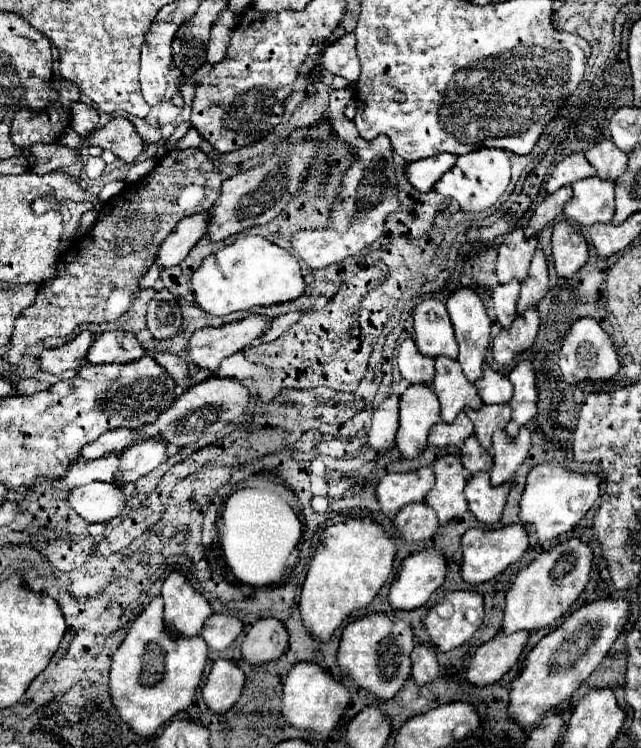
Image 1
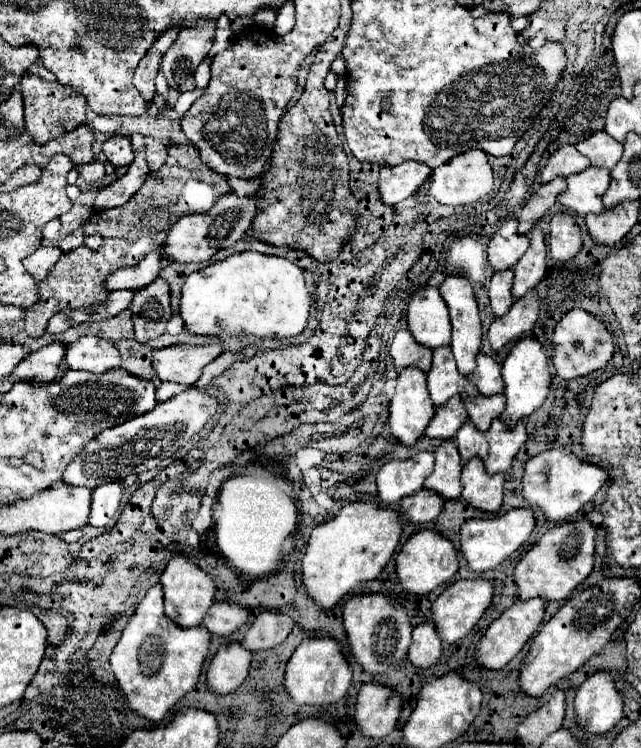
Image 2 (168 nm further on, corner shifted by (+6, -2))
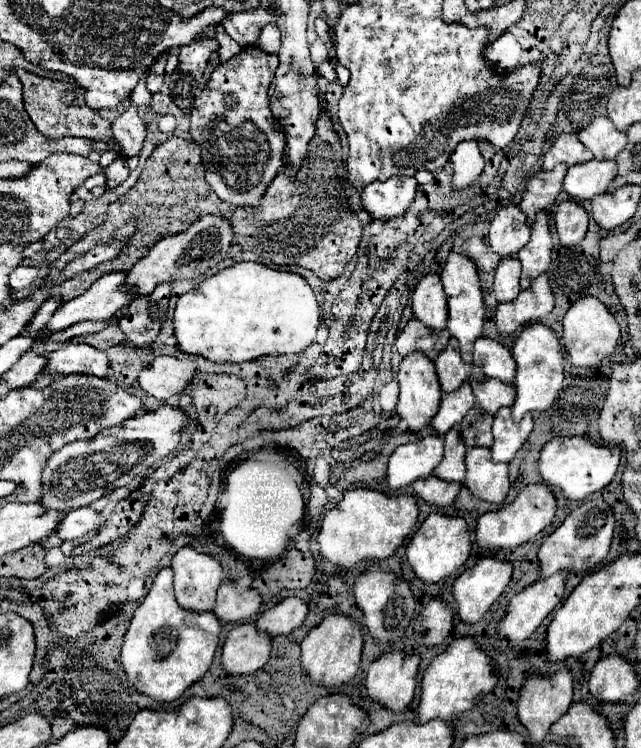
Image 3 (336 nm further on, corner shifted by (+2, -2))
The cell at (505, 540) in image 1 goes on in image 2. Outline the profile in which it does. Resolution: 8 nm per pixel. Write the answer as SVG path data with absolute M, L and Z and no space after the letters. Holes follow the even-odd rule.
M512 508L496 518L474 518L468 520L460 530L462 552L468 560L468 568L476 574L482 574L490 568L496 568L500 562L510 558L532 534L534 530L534 512L530 508Z

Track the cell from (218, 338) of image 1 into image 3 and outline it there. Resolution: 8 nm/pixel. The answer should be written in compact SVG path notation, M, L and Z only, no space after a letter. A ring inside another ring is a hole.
M156 356L138 376L144 392L158 400L180 394L196 376L196 364L174 356Z

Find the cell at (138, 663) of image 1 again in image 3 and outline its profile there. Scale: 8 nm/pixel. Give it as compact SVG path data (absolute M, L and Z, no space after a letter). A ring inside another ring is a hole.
M164 568L154 578L148 596L134 610L120 656L126 678L134 684L134 688L162 704L180 698L186 688L190 688L206 674L220 636L220 622L216 616L212 616L212 612L194 614L182 612L182 608L176 606L172 574L174 572L170 568Z

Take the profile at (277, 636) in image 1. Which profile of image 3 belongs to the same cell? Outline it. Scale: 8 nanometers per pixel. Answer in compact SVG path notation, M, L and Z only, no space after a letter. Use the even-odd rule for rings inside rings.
M284 598L280 604L266 610L258 618L258 622L256 622L258 634L266 634L270 638L290 634L292 630L302 626L306 614L308 614L308 604L304 600Z

